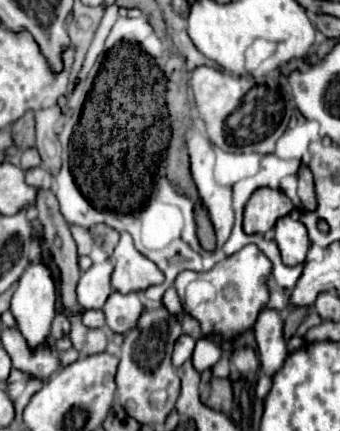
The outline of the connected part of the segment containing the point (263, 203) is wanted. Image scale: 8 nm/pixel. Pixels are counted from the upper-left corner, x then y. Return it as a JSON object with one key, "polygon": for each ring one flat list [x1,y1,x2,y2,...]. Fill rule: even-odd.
{"polygon":[[258,188,244,206,244,232,264,234,274,226,274,220,290,214,294,204,280,192,272,188]]}

